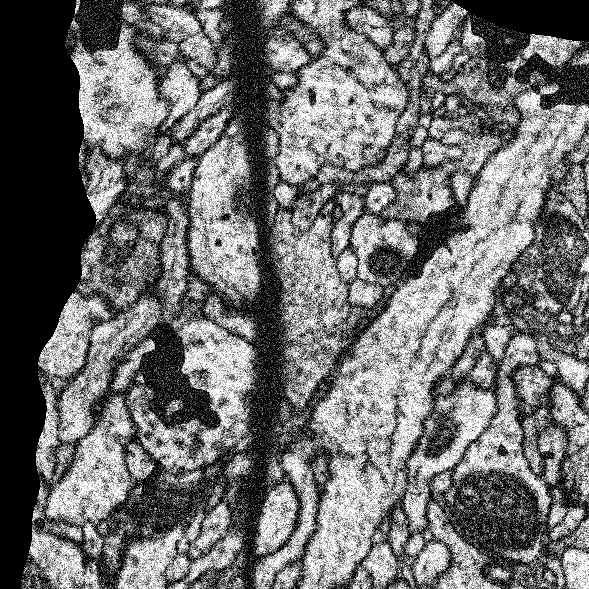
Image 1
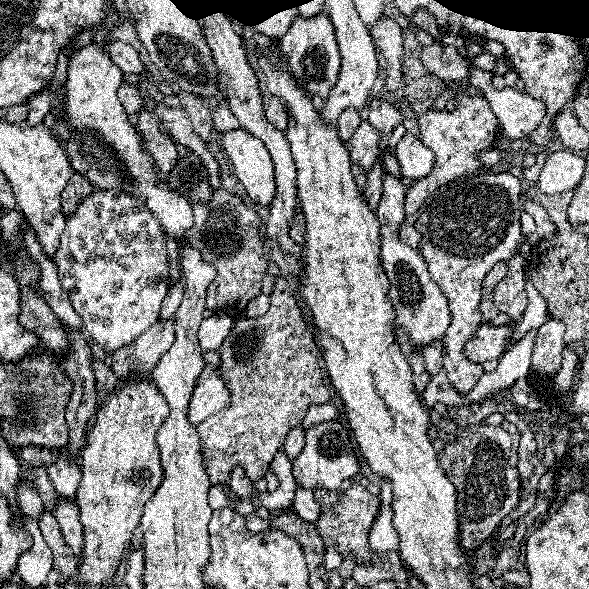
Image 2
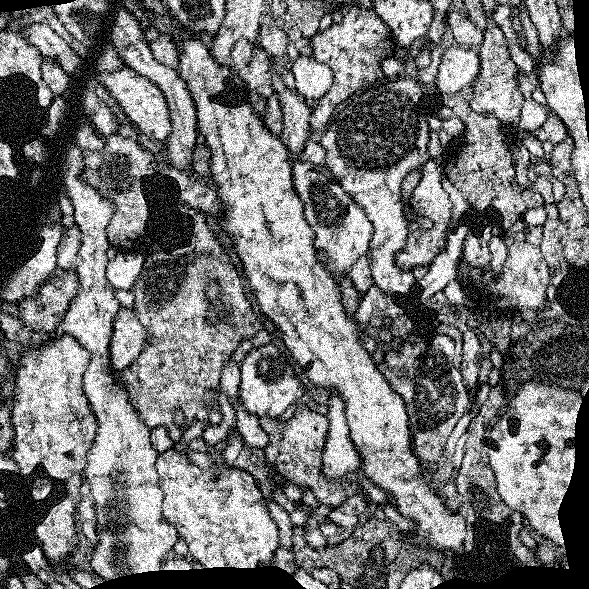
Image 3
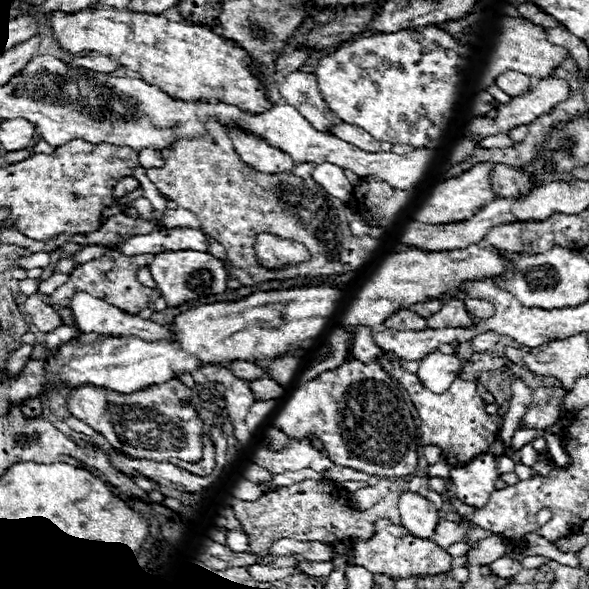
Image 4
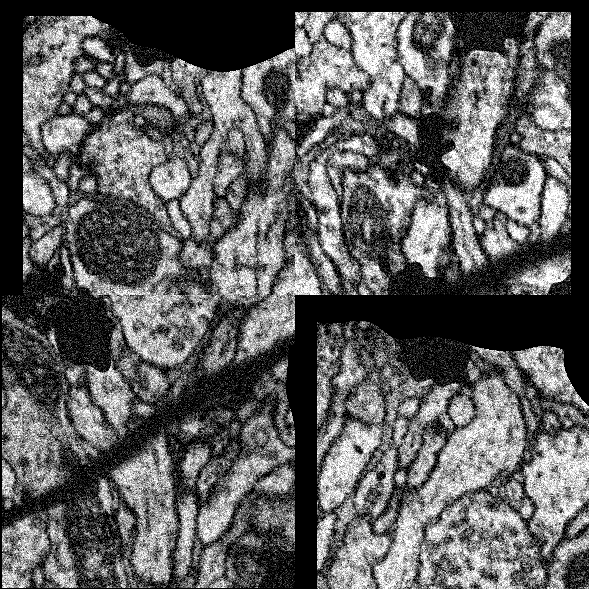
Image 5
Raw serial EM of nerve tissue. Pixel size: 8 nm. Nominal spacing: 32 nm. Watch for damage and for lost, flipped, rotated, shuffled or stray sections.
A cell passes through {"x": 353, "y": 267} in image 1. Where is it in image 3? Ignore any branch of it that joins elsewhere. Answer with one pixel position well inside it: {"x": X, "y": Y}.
{"x": 229, "y": 381}

